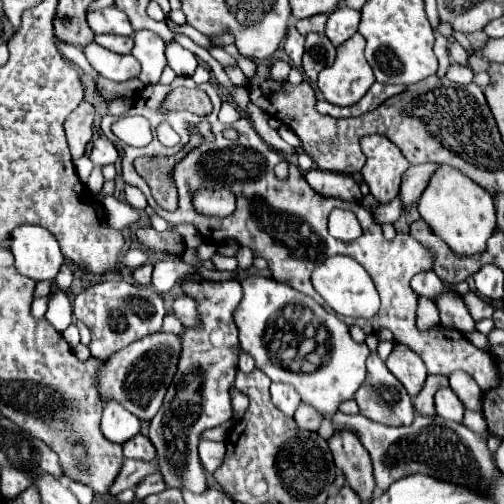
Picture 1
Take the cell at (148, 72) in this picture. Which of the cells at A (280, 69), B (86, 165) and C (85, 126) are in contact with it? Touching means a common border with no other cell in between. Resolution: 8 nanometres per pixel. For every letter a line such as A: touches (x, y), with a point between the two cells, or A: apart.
A: apart
B: apart
C: apart

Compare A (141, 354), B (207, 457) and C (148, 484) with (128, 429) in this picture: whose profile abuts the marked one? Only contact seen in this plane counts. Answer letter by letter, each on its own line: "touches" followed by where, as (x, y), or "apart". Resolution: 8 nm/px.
A: touches (124, 407)
B: apart
C: apart

